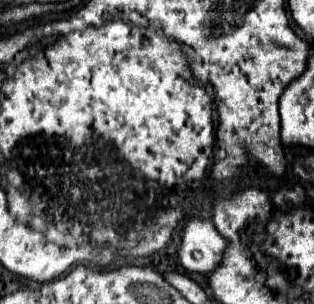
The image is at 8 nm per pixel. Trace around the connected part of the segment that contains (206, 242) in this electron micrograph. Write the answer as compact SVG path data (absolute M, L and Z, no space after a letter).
M191 219L181 235L179 259L187 271L209 275L221 265L227 239L217 233L215 225L205 219Z

